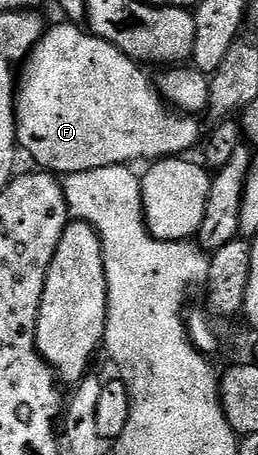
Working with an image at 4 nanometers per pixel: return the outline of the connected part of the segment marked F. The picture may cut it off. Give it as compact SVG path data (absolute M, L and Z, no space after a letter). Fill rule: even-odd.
M60 20L57 26L49 25L44 35L38 40L38 44L28 53L26 61L18 74L18 89L16 91L16 141L19 149L24 150L37 162L39 169L44 172L51 172L57 176L67 176L78 172L90 172L94 168L106 168L107 166L123 166L125 164L136 164L139 158L147 160L159 160L162 158L175 158L187 155L187 150L192 150L201 145L200 126L195 117L179 112L170 112L160 91L150 79L144 75L145 67L137 64L133 58L126 56L114 44L110 44L105 38L97 38L83 25L73 24L67 20Z

